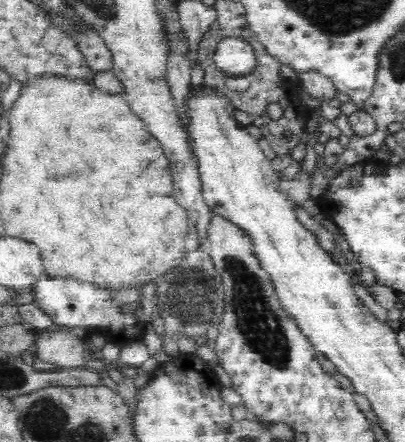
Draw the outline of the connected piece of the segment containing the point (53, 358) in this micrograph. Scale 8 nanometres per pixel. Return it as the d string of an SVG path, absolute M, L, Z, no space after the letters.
M56 326L44 330L33 330L36 357L57 364L60 369L81 367L86 362L82 339L69 330Z

